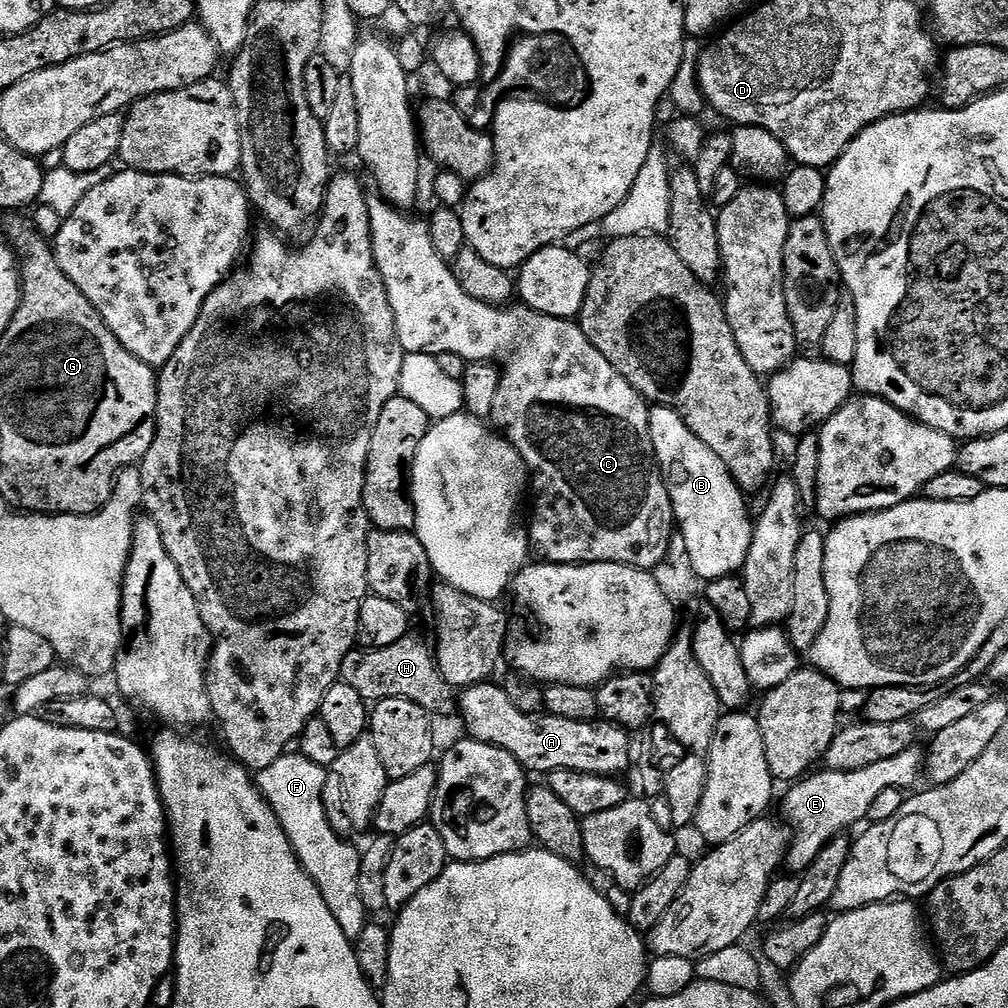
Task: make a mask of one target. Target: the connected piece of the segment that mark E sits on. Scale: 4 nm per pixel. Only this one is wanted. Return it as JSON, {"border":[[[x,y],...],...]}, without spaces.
{"border":[[[917,746],[904,750],[894,758],[886,758],[886,762],[874,762],[874,766],[866,766],[866,770],[818,770],[795,781],[784,796],[783,819],[794,833],[788,849],[787,867],[796,874],[807,872],[827,844],[845,835],[849,831],[847,828],[860,823],[863,825],[868,820],[868,811],[874,805],[874,800],[887,788],[915,789],[916,779],[921,779],[924,770],[925,755],[925,749]]]}

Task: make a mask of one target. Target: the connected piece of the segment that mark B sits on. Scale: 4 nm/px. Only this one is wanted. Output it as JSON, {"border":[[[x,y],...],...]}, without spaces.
{"border":[[[656,406],[649,411],[648,417],[656,460],[662,469],[664,484],[668,487],[672,499],[672,515],[678,525],[678,532],[686,542],[688,563],[694,566],[694,570],[704,582],[737,575],[750,554],[754,531],[754,516],[753,513],[748,513],[748,504],[744,501],[747,500],[745,493],[737,486],[726,462],[722,462],[722,458],[718,458],[718,454],[714,454],[714,450],[710,450],[710,446],[706,446],[706,442],[702,442],[702,438],[698,438],[694,430],[690,430],[690,426],[686,426],[684,419],[675,410]]]}

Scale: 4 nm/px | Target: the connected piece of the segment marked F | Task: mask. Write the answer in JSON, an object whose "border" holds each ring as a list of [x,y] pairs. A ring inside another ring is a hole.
{"border":[[[279,756],[266,770],[262,770],[255,777],[254,783],[264,796],[264,801],[272,807],[272,812],[278,818],[282,830],[286,830],[286,838],[298,858],[298,862],[314,878],[322,898],[326,898],[326,906],[330,906],[330,914],[338,918],[338,926],[342,926],[342,934],[346,938],[356,941],[358,934],[370,923],[367,910],[362,906],[362,898],[358,894],[358,874],[360,873],[361,849],[355,848],[355,843],[349,842],[345,837],[340,836],[330,826],[328,815],[324,809],[324,787],[328,773],[325,768],[310,762],[305,756]]]}

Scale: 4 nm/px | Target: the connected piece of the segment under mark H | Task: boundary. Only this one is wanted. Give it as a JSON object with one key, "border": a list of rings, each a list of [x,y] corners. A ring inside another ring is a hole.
{"border":[[[409,634],[398,638],[394,646],[381,648],[366,648],[357,646],[353,648],[340,667],[340,680],[345,684],[354,686],[358,694],[369,702],[385,700],[386,698],[406,698],[418,706],[422,706],[433,717],[448,716],[457,711],[457,693],[442,678],[440,668],[436,665],[436,653],[433,645],[428,644],[420,636]]]}

